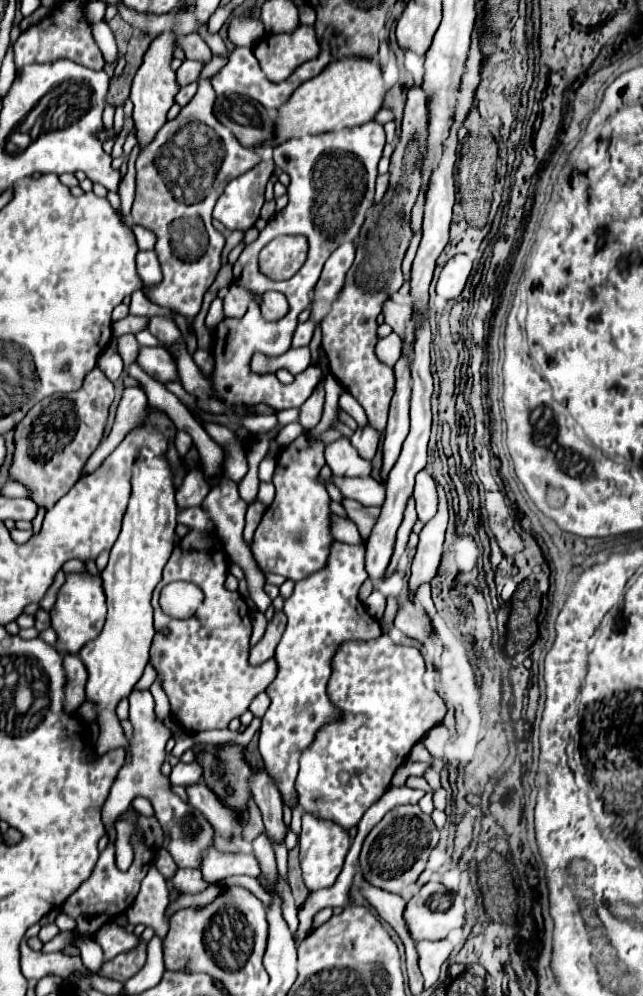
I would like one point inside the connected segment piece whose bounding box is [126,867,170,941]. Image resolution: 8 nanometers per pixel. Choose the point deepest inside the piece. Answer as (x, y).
(148, 909)

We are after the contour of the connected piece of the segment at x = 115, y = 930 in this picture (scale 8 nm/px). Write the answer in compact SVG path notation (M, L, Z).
M109 922L103 925L94 935L94 940L102 947L104 951L104 961L114 959L122 951L130 951L136 943L132 941L132 933L115 922Z

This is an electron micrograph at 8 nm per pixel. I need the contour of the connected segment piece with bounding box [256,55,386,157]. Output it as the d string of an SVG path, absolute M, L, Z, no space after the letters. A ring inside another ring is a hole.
M342 57L338 61L332 61L326 65L326 69L312 77L310 81L304 81L284 103L278 111L278 131L276 137L264 145L258 147L256 153L262 157L268 157L272 147L276 147L280 141L286 141L294 133L328 133L338 127L352 127L362 125L366 121L372 121L374 115L384 107L386 99L386 85L382 79L382 69L376 63L376 59L370 57Z

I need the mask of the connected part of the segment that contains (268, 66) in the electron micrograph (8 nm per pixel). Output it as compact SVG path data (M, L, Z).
M298 25L292 33L264 35L254 55L270 81L284 81L296 67L320 53L312 25Z

